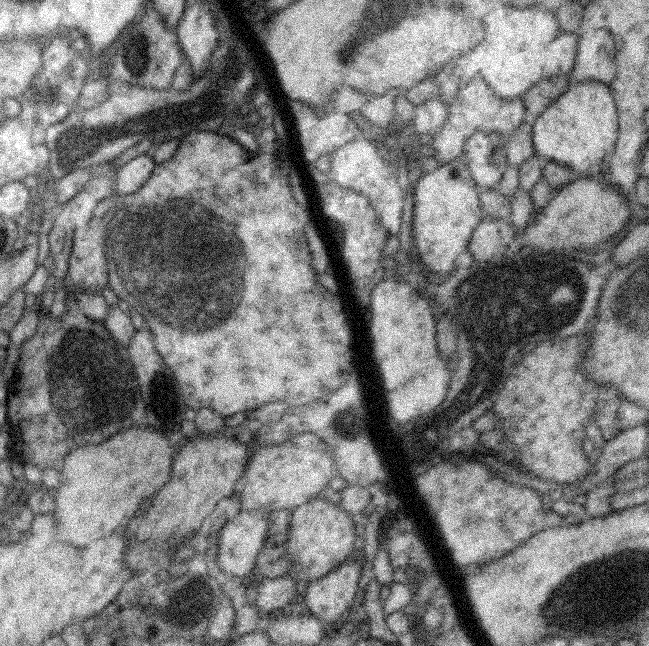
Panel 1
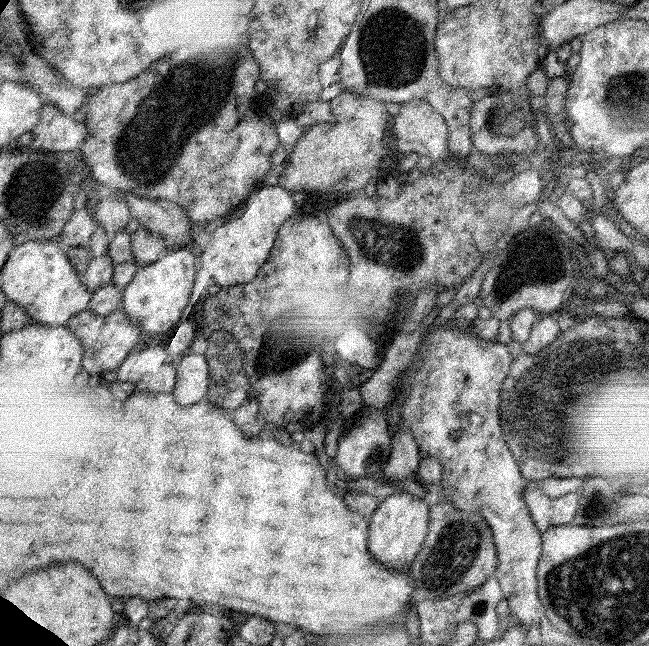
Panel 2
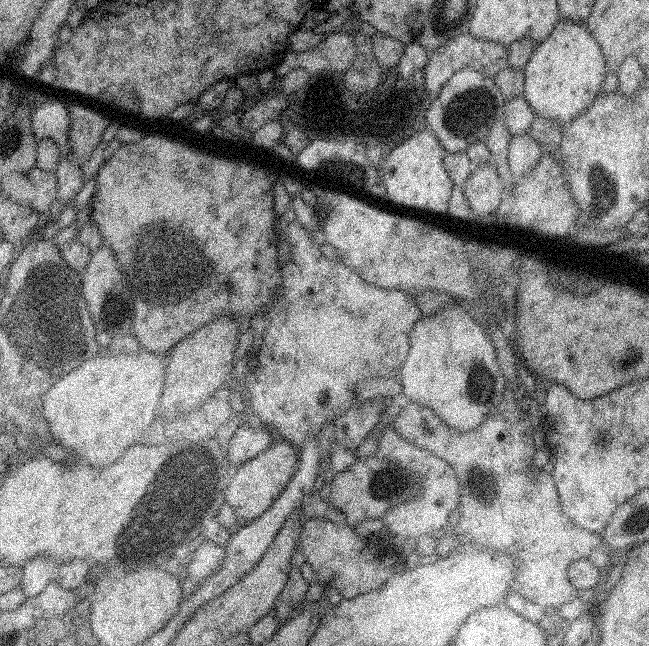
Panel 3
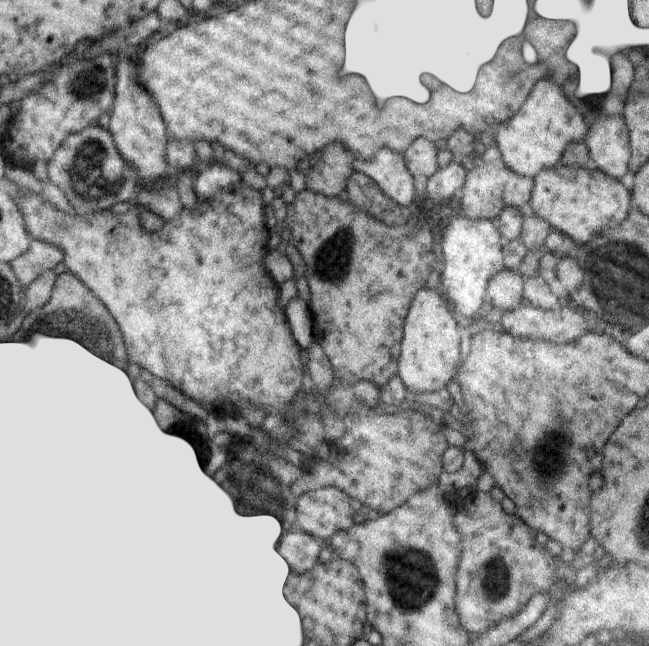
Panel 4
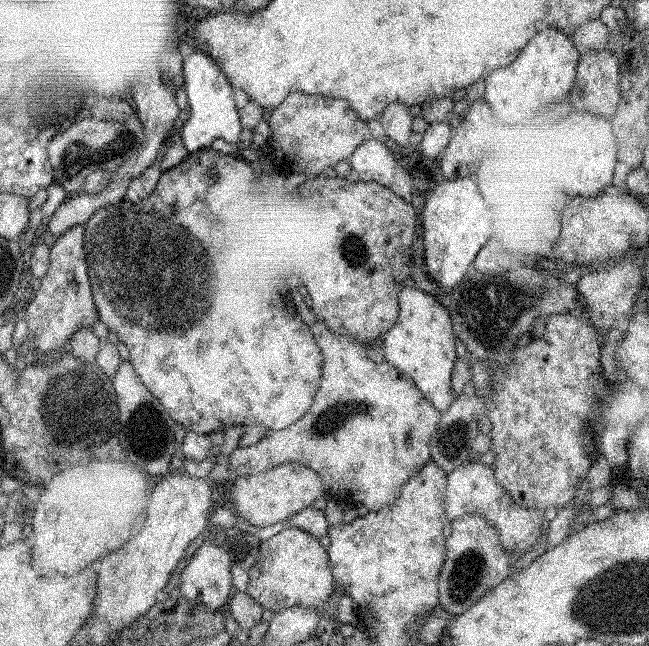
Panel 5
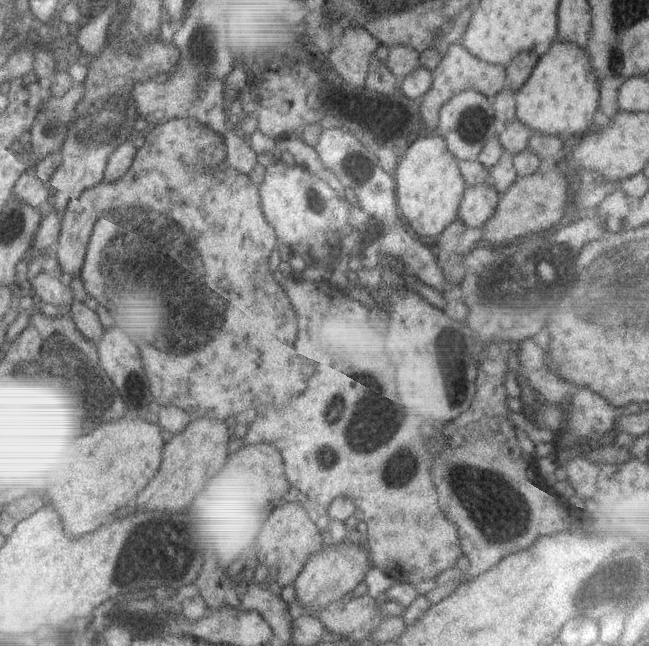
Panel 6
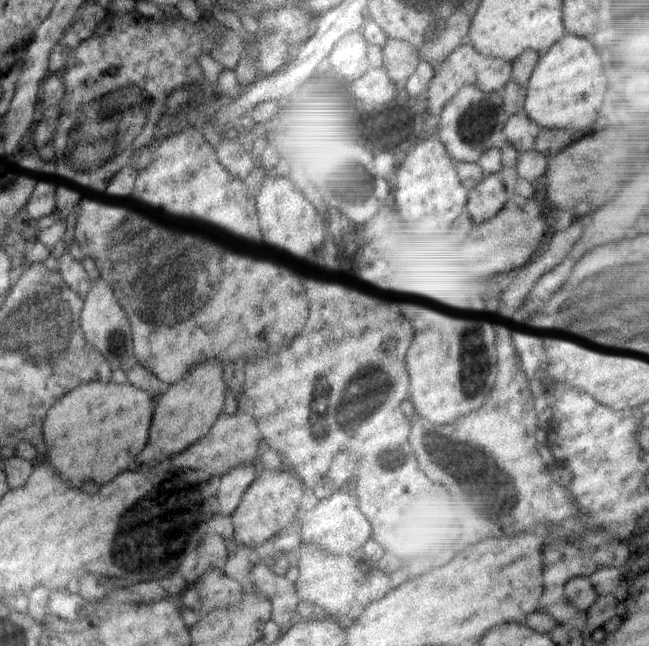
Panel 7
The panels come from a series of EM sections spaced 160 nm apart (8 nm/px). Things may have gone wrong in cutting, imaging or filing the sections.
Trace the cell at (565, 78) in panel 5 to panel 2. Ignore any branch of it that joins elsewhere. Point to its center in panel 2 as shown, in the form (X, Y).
(39, 359)

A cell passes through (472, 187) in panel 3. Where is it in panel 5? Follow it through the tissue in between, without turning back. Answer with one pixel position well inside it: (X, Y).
(495, 258)

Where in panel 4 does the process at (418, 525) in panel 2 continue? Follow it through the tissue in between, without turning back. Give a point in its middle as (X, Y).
(137, 126)

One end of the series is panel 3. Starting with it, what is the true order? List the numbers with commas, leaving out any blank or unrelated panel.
3, 7, 6, 1, 5, 4, 2

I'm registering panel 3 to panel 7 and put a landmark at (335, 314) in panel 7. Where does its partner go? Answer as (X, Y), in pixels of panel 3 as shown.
(334, 314)

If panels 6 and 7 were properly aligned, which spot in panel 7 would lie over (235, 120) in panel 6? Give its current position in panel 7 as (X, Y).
(242, 145)

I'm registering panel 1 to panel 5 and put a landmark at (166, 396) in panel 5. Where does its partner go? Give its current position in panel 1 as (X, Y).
(193, 385)

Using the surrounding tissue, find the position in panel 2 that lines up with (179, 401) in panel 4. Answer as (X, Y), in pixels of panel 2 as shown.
(498, 322)

